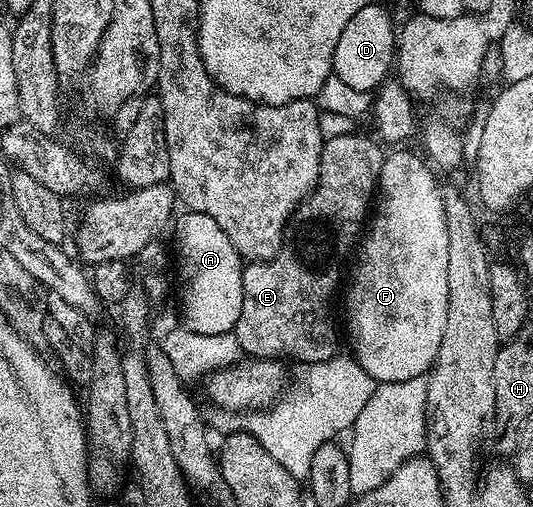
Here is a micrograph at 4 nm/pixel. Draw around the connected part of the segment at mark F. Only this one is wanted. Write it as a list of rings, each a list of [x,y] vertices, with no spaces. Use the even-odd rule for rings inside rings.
[[[393,149],[386,154],[385,160],[383,161],[383,169],[381,170],[381,181],[379,184],[379,203],[381,199],[381,212],[374,214],[372,218],[368,220],[367,230],[364,232],[363,238],[359,243],[359,250],[356,252],[357,264],[353,267],[353,276],[349,279],[349,288],[345,291],[345,323],[349,326],[349,335],[353,338],[353,350],[351,350],[351,355],[357,360],[359,365],[363,367],[371,375],[373,379],[377,381],[378,384],[385,382],[399,382],[408,381],[412,378],[419,378],[424,376],[426,372],[432,368],[433,362],[437,359],[437,354],[439,353],[439,345],[443,341],[443,329],[447,325],[447,305],[449,304],[449,290],[447,289],[447,217],[445,216],[445,210],[443,209],[443,191],[442,188],[437,188],[437,179],[433,176],[435,174],[434,168],[430,166],[428,162],[420,154],[416,155],[413,151],[397,151],[401,149]]]

